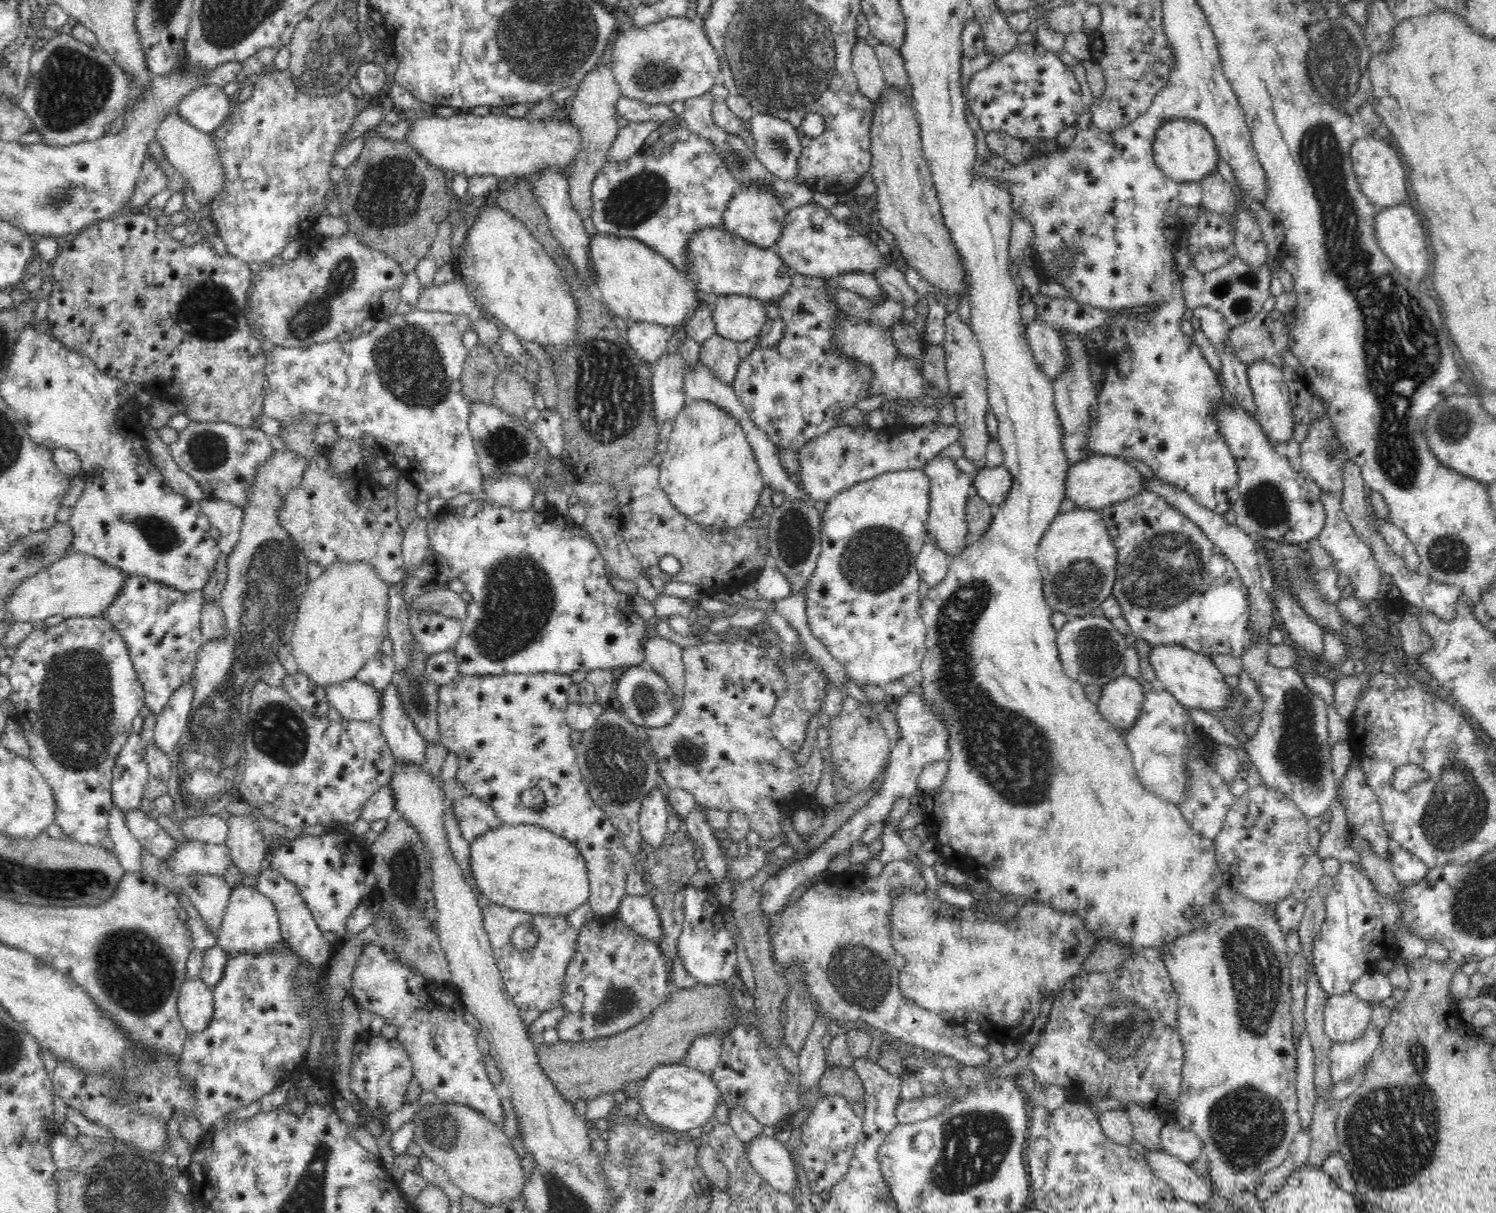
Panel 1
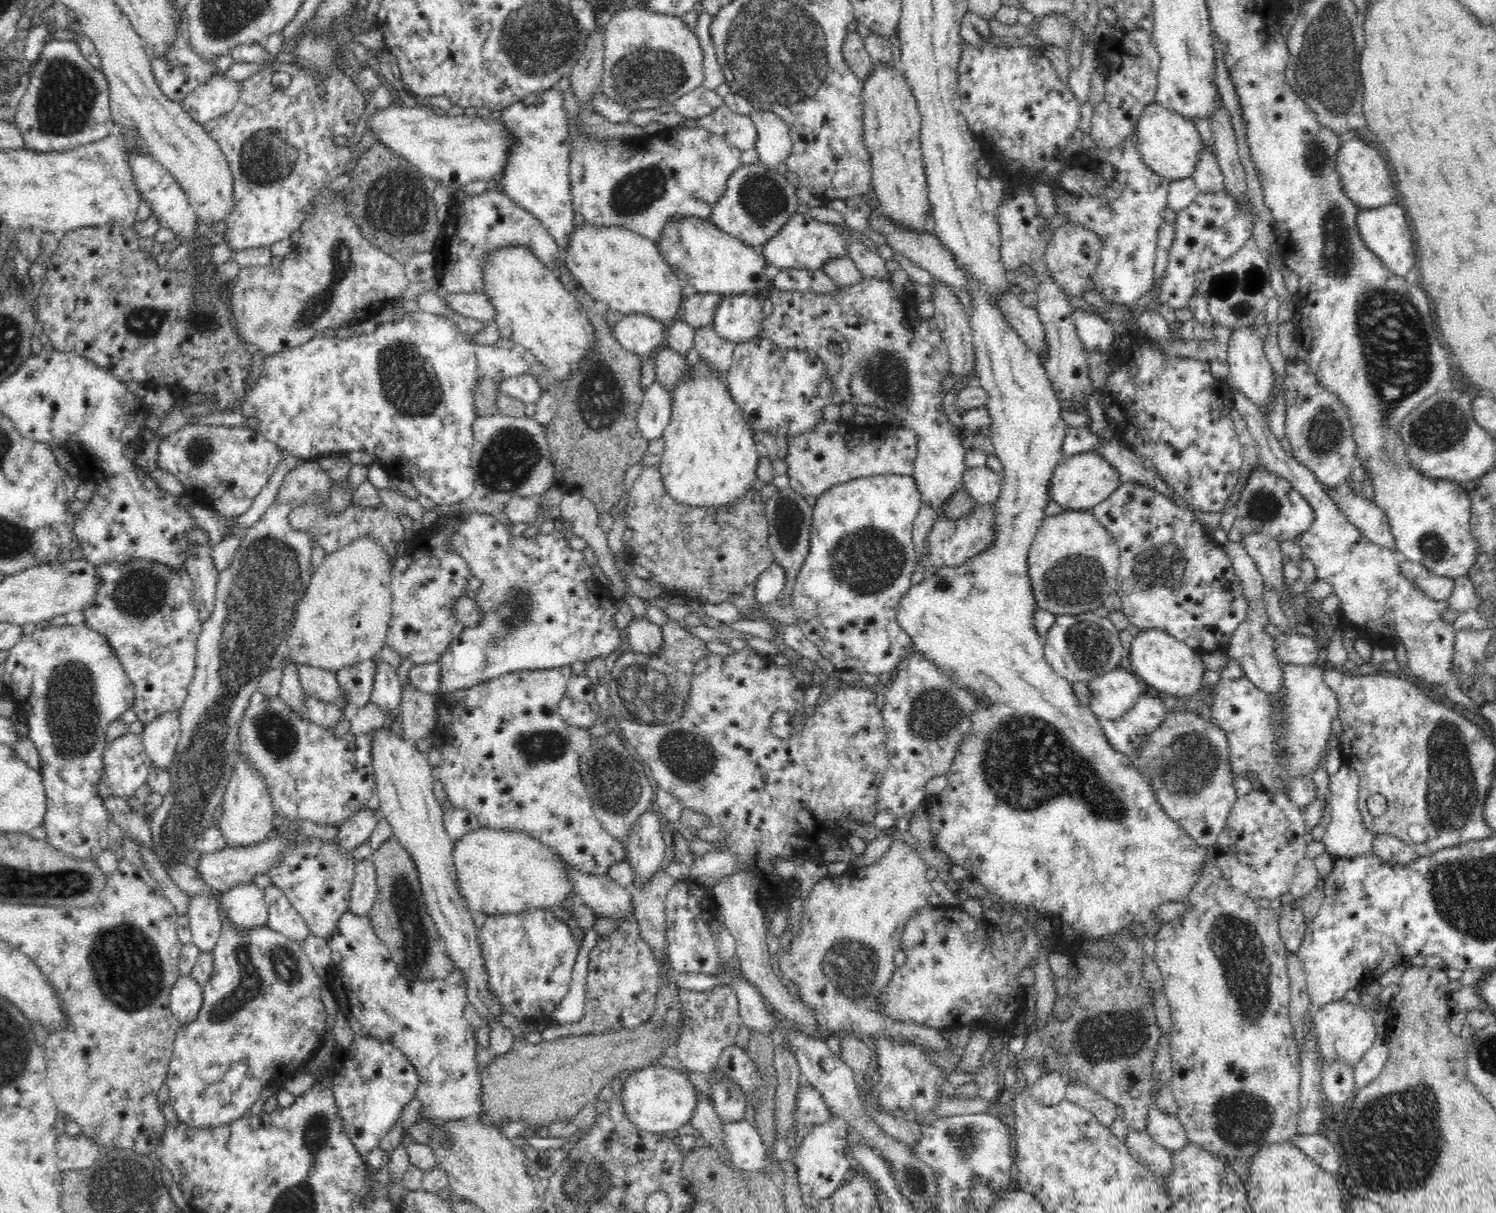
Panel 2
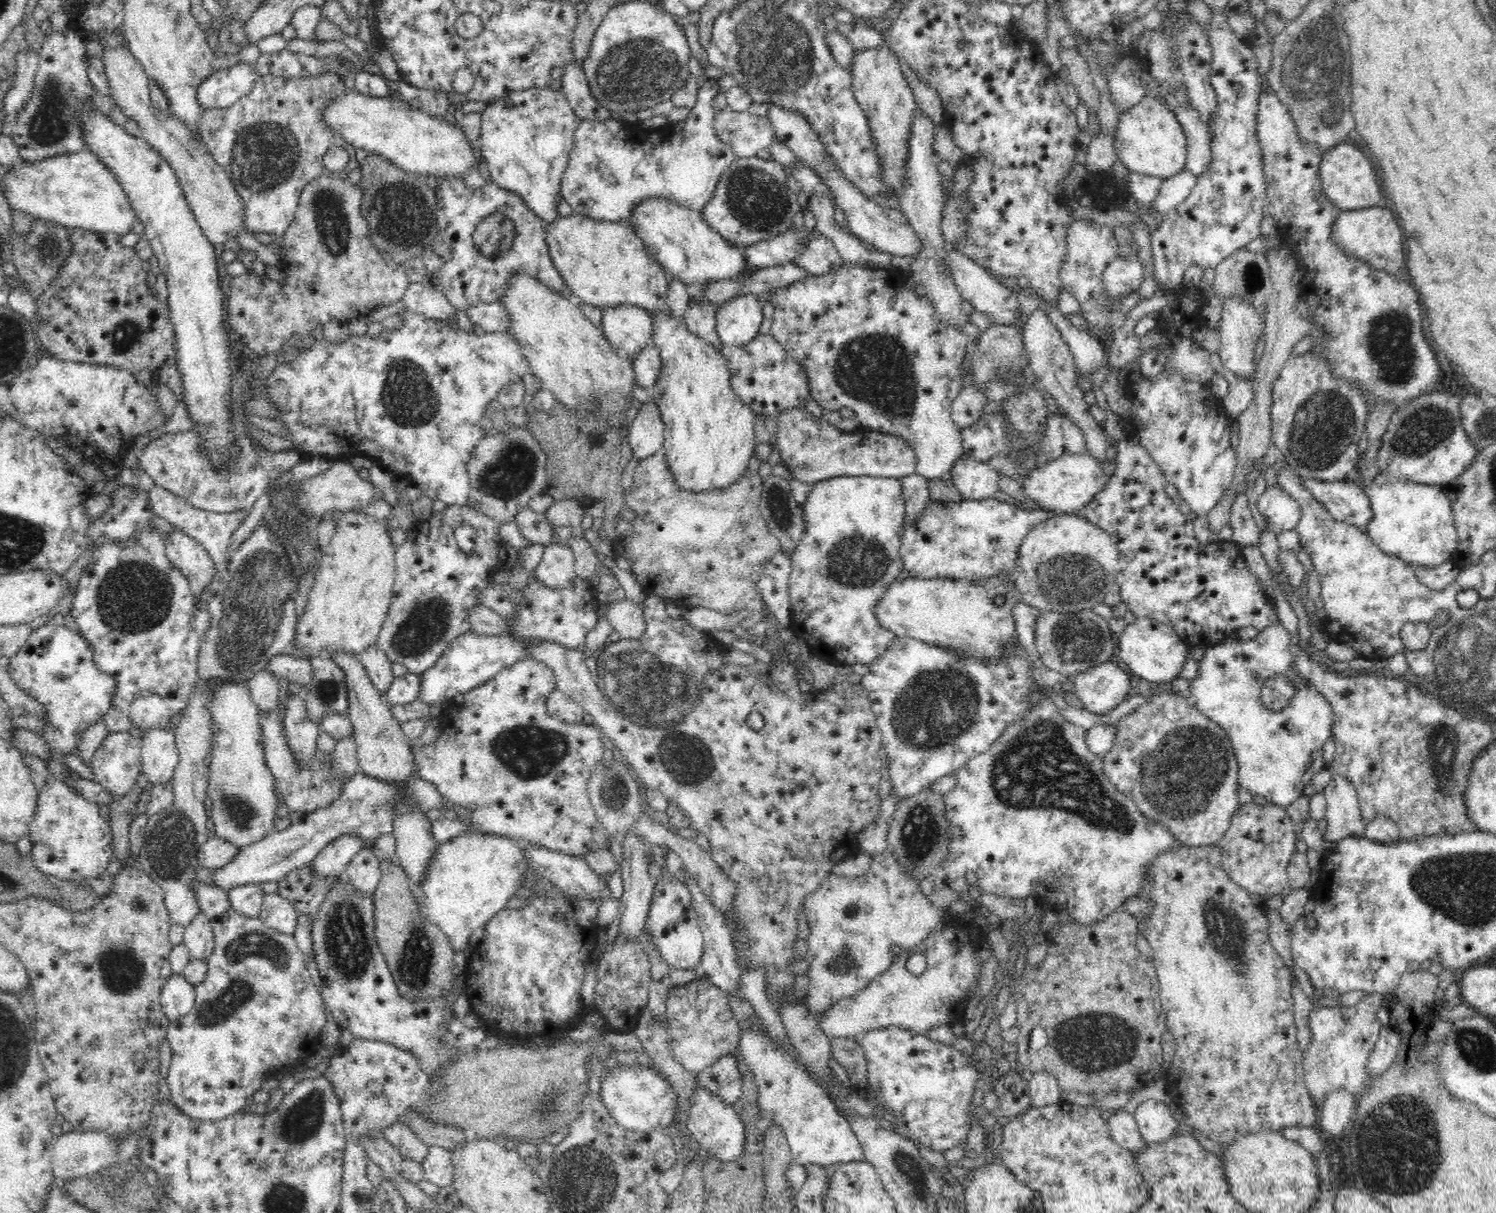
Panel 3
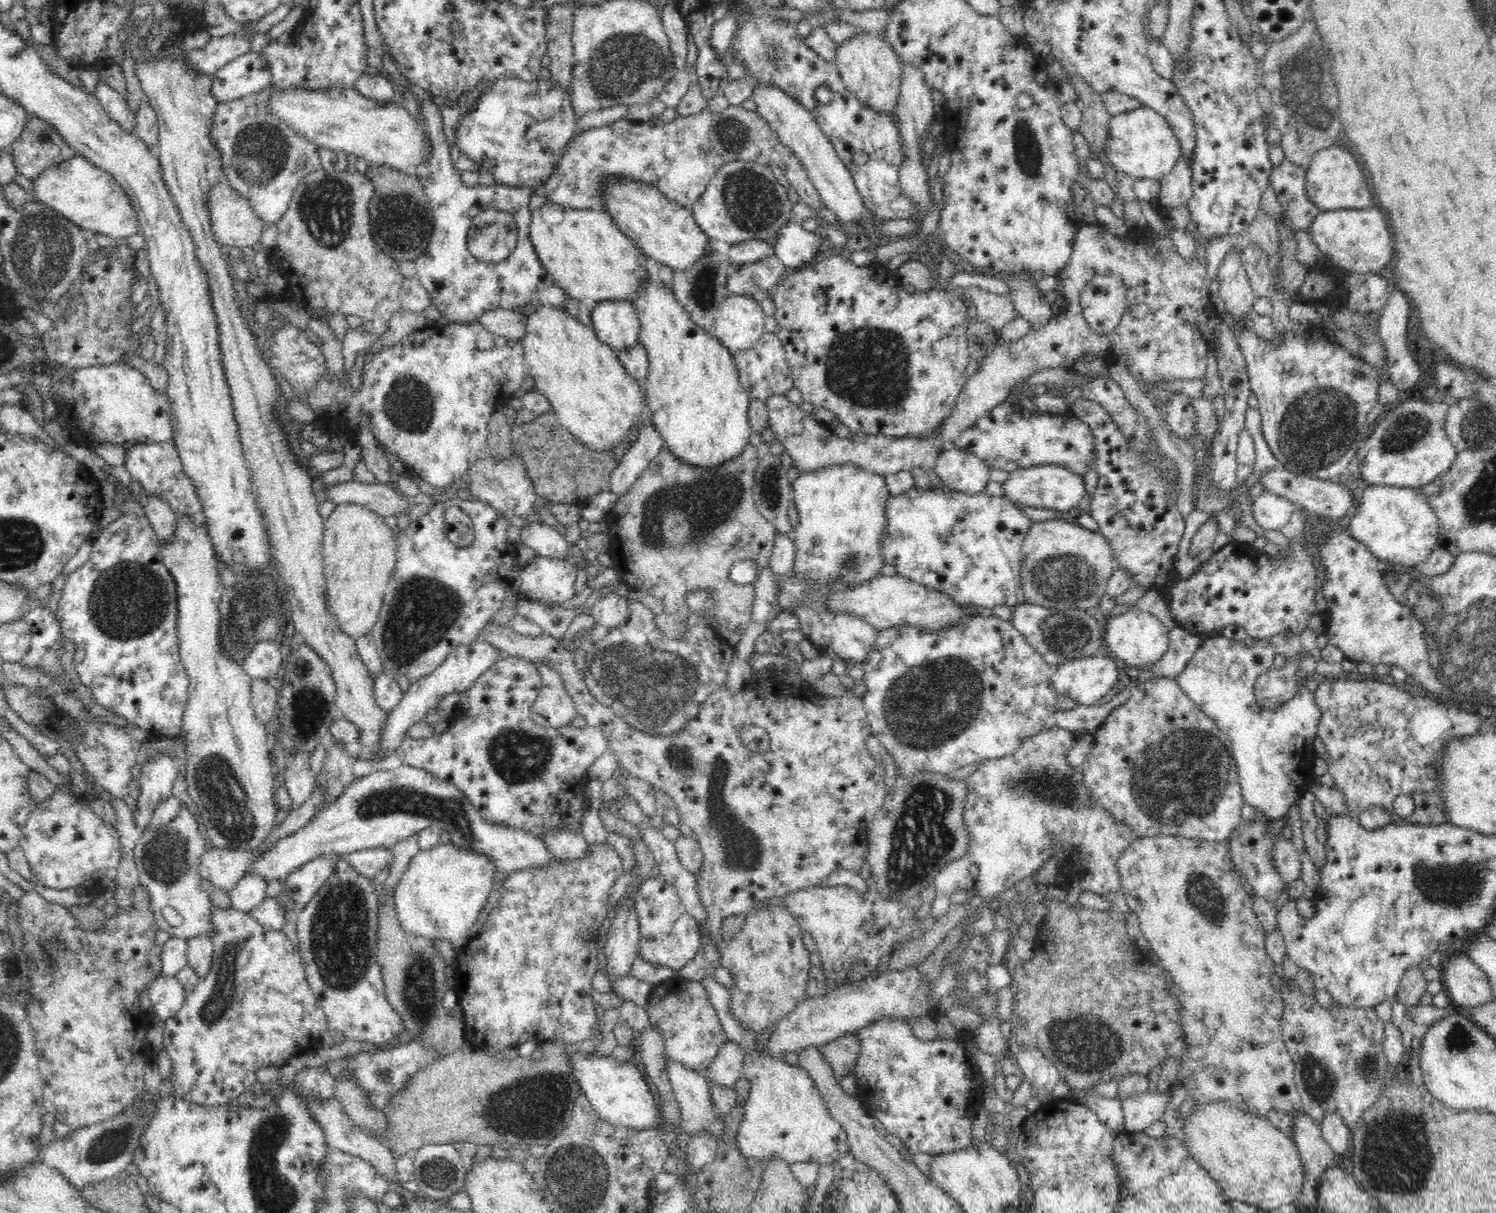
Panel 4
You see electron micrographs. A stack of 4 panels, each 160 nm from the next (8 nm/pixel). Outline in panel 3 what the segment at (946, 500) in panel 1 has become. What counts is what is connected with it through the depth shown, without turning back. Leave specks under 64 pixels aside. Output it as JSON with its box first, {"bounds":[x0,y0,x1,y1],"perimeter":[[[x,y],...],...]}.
{"bounds":[769,263,968,480],"perimeter":[[[844,263],[840,268],[830,269],[829,273],[823,275],[808,275],[801,281],[793,282],[785,287],[778,288],[770,294],[771,303],[774,306],[773,324],[769,334],[774,336],[782,348],[798,361],[803,370],[806,371],[811,398],[816,400],[823,409],[837,410],[840,408],[852,408],[854,418],[860,424],[860,429],[872,429],[876,432],[898,436],[909,443],[918,458],[915,473],[926,480],[950,479],[950,472],[954,464],[962,458],[963,441],[961,430],[953,422],[951,417],[951,406],[958,393],[962,390],[965,375],[962,374],[962,362],[966,357],[966,346],[968,346],[968,334],[960,327],[954,327],[950,323],[942,320],[936,313],[932,301],[928,295],[918,296],[914,290],[904,287],[902,272],[896,268],[879,269],[876,267],[863,267],[852,263]]]}

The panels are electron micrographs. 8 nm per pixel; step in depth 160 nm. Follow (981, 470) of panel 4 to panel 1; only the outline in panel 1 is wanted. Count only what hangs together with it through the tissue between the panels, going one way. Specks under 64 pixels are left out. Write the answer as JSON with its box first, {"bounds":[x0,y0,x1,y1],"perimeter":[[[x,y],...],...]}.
{"bounds":[972,466,1012,509],"perimeter":[[[1002,466],[986,467],[982,472],[973,475],[972,486],[978,492],[978,497],[995,509],[1006,500],[1012,488],[1012,475]]]}

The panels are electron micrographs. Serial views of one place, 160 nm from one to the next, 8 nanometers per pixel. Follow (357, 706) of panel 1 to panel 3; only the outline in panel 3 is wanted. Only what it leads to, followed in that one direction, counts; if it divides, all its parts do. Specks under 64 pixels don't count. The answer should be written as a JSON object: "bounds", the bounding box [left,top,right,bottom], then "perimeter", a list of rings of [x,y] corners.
{"bounds":[264,653,313,688],"perimeter":[[[278,653],[271,656],[264,670],[280,677],[286,677],[291,682],[298,682],[301,688],[305,688],[312,682],[313,668],[308,658],[298,659],[292,655]]]}

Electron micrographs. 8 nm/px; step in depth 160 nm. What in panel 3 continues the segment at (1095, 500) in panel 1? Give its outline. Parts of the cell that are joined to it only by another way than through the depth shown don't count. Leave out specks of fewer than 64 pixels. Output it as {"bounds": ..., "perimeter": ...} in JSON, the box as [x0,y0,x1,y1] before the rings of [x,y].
{"bounds":[1022,453,1108,514],"perimeter":[[[1088,453],[1078,455],[1064,455],[1057,460],[1052,460],[1036,470],[1028,473],[1023,480],[1022,489],[1024,497],[1039,509],[1055,510],[1058,514],[1071,514],[1083,510],[1096,494],[1100,494],[1108,477],[1104,475],[1096,458]]]}

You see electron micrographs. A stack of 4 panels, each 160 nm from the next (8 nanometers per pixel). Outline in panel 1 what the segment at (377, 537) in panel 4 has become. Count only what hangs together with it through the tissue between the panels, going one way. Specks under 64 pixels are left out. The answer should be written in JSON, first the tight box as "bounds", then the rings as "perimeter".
{"bounds":[290,562,391,690],"perimeter":[[[334,562],[322,575],[309,581],[291,631],[290,645],[299,670],[319,690],[329,684],[354,679],[360,668],[378,654],[382,642],[388,637],[388,590],[391,586],[380,579],[376,570],[366,562]]]}

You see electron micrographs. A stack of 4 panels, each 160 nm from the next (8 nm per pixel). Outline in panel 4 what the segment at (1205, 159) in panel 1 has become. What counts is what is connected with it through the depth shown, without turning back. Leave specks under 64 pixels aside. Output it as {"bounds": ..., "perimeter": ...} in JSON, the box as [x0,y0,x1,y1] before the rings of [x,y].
{"bounds":[1104,106,1182,179],"perimeter":[[[1144,106],[1114,115],[1109,120],[1104,150],[1117,172],[1135,179],[1160,179],[1172,172],[1182,156],[1180,141],[1169,122],[1154,109]]]}

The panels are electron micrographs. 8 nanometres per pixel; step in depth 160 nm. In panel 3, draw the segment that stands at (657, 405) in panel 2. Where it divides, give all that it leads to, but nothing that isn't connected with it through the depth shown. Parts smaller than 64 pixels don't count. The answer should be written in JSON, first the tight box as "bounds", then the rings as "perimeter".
{"bounds":[628,399,665,461],"perimeter":[[[653,399],[641,405],[631,417],[628,443],[632,455],[642,461],[663,449],[665,426]]]}

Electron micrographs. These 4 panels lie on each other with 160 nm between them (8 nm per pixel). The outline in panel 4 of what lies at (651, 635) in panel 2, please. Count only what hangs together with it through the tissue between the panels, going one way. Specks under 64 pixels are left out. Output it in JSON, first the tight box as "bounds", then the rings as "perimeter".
{"bounds":[586,592,630,629],"perimeter":[[[611,592],[596,601],[586,611],[594,617],[595,625],[602,624],[602,626],[613,629],[626,622],[628,614],[630,614],[627,608],[628,603],[628,598]]]}

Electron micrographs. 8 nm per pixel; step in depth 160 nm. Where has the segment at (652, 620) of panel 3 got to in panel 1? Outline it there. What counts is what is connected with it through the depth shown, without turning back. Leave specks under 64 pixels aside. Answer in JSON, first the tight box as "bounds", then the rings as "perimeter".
{"bounds":[616,665,677,728],"perimeter":[[[640,665],[626,667],[617,680],[616,698],[620,713],[636,726],[644,728],[663,727],[670,724],[677,713],[674,691],[656,671],[648,671]]]}

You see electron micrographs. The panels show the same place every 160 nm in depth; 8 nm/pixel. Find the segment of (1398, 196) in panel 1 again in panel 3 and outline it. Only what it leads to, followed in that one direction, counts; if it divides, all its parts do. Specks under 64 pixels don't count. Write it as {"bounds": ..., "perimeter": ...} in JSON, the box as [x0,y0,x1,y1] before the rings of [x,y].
{"bounds":[1319,142,1382,211],"perimeter":[[[1346,142],[1334,145],[1324,153],[1319,164],[1319,179],[1326,198],[1342,211],[1376,207],[1382,202],[1376,170],[1360,150]]]}

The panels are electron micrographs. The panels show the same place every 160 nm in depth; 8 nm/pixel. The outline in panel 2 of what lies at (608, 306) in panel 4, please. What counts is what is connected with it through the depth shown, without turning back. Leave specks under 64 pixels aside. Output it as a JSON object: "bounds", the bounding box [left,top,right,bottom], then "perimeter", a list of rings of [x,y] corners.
{"bounds":[613,315,665,356],"perimeter":[[[623,315],[613,326],[618,342],[630,353],[653,356],[660,344],[665,343],[664,324],[648,315]]]}

